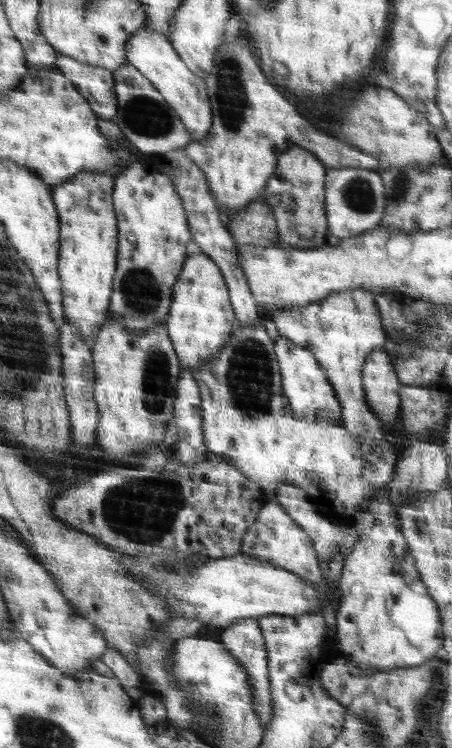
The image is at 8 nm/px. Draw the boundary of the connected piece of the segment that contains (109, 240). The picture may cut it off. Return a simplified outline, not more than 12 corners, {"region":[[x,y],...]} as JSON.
{"region":[[116,173],[54,187],[67,320],[94,345],[120,255]]}

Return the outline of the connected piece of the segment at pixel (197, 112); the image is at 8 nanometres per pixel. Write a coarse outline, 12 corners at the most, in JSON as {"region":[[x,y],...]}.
{"region":[[152,27],[133,32],[128,62],[162,94],[192,140],[213,126],[208,86]]}

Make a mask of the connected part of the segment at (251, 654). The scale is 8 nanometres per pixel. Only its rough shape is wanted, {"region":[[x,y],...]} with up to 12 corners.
{"region":[[256,618],[224,629],[221,643],[245,665],[265,731],[273,715],[268,645]]}

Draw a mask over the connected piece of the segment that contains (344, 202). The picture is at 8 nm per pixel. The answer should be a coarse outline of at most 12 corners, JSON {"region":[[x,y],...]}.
{"region":[[344,167],[326,179],[330,233],[380,225],[387,208],[375,170]]}

